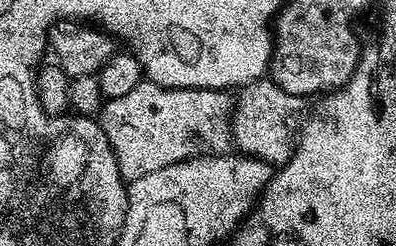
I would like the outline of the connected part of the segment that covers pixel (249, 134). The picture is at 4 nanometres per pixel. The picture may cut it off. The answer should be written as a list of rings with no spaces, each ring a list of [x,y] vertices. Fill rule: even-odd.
[[[268,77],[244,84],[236,92],[231,116],[236,150],[246,157],[262,159],[270,165],[286,163],[293,156],[293,148],[307,115],[305,103],[302,96],[279,89],[279,85],[275,85]]]

